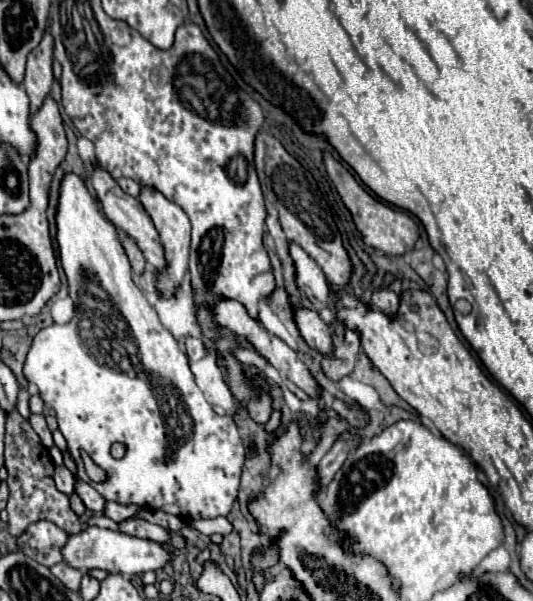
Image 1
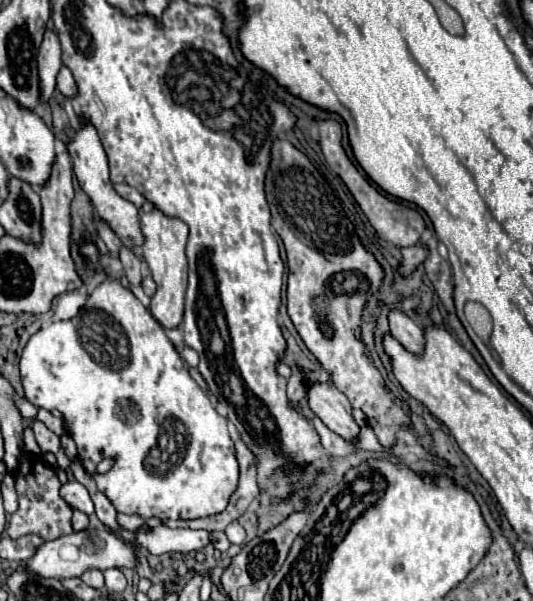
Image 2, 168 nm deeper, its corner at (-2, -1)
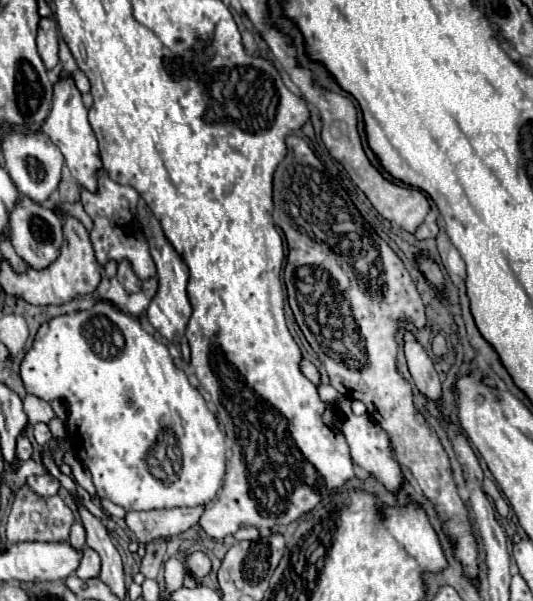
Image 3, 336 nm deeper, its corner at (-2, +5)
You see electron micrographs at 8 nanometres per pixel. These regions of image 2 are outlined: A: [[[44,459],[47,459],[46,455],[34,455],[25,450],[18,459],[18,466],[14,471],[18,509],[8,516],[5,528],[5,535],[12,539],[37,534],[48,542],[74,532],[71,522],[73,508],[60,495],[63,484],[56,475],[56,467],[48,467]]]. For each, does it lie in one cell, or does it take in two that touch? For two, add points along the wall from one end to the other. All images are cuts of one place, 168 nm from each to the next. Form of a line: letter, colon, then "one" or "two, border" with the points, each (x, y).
A: one

